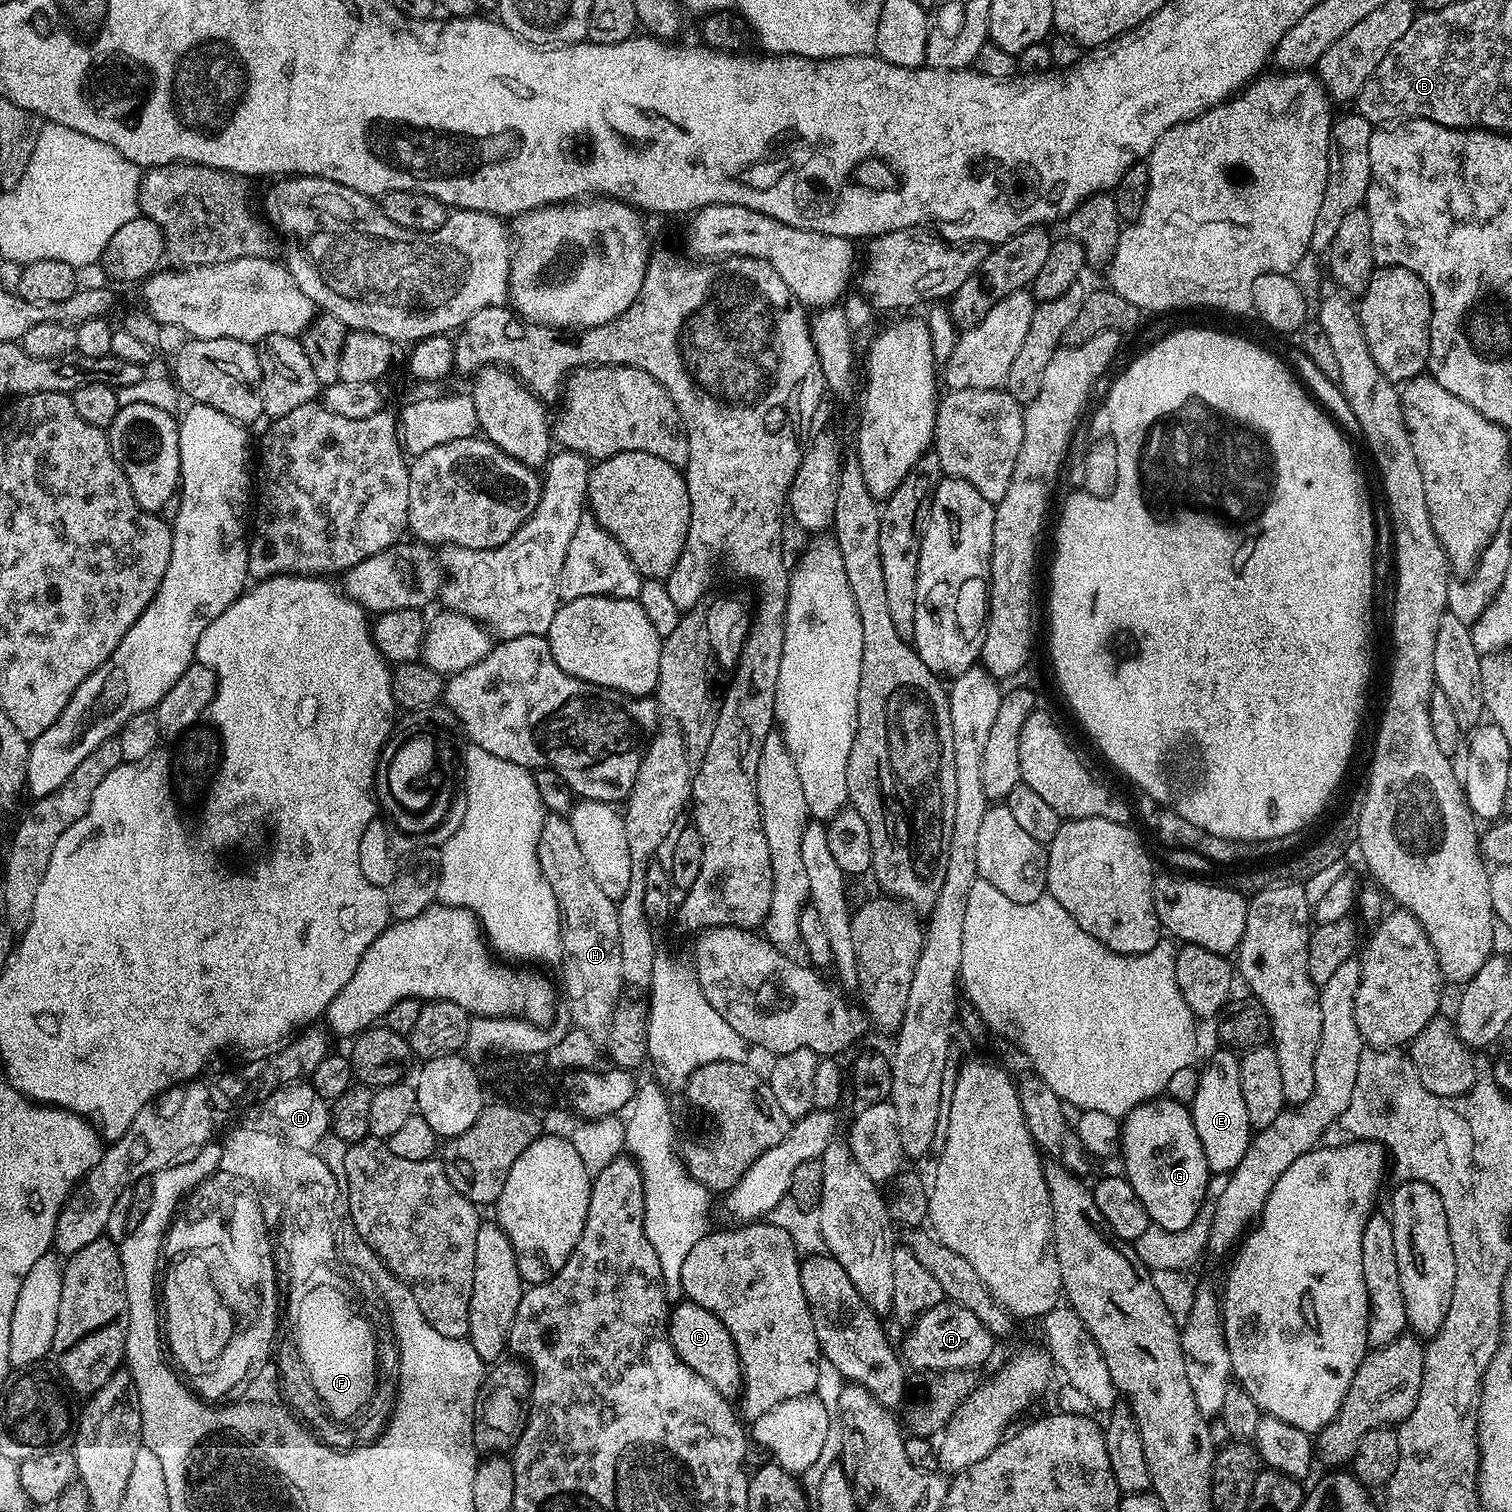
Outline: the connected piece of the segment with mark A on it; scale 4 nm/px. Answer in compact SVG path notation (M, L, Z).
M951 1302L936 1304L916 1317L910 1331L912 1333L904 1340L902 1356L909 1365L912 1363L920 1368L916 1370L979 1369L979 1364L991 1354L994 1343L992 1333L982 1326L982 1322L978 1322L978 1318L974 1318L970 1310Z

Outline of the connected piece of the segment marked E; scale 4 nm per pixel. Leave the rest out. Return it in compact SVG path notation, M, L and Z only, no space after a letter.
M1232 1056L1218 1057L1208 1069L1199 1073L1196 1096L1190 1103L1192 1121L1213 1173L1227 1173L1236 1168L1238 1162L1242 1162L1242 1154L1246 1154L1250 1139L1250 1120L1240 1094L1238 1060Z

